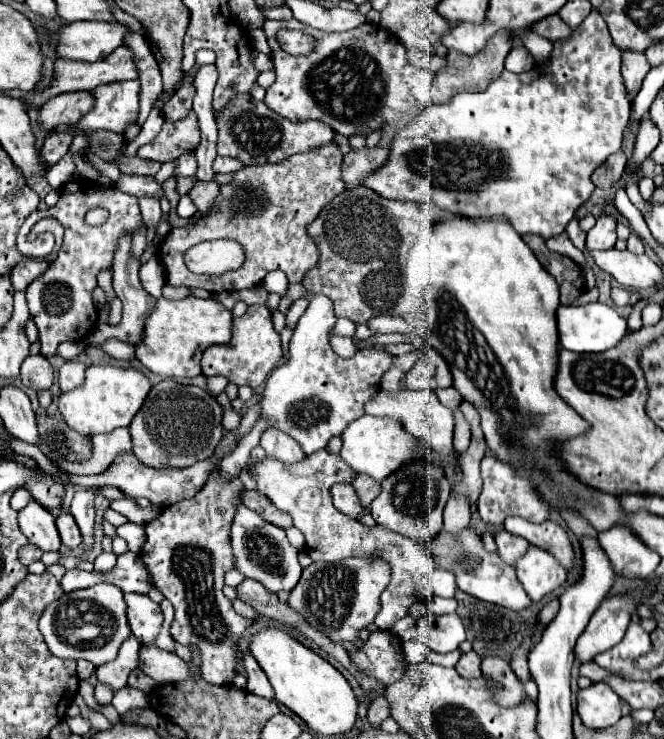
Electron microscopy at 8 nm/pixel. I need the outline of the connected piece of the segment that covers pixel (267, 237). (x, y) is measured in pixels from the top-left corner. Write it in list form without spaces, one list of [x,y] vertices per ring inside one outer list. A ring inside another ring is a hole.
[[[337,145],[321,147],[309,155],[293,155],[279,165],[249,165],[239,173],[233,173],[233,183],[221,187],[221,207],[215,207],[209,215],[199,217],[195,225],[183,229],[171,229],[159,257],[167,271],[167,283],[207,289],[211,293],[241,291],[255,287],[269,271],[281,269],[287,273],[289,283],[297,283],[303,275],[319,263],[319,247],[307,235],[307,225],[319,215],[319,211],[339,193],[345,191],[341,183],[341,151]],[[233,239],[245,247],[245,265],[237,271],[229,271],[219,277],[195,275],[187,269],[183,255],[189,247],[201,241]]]

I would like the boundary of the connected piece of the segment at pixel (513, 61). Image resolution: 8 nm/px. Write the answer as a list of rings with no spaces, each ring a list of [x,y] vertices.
[[[523,45],[513,47],[513,51],[509,53],[509,57],[505,61],[505,69],[513,71],[513,73],[529,71],[529,69],[533,69],[533,65],[535,65],[535,59],[531,57],[531,53]]]

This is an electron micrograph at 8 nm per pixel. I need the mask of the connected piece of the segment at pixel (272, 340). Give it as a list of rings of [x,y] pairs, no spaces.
[[[251,305],[243,317],[233,319],[231,343],[227,347],[209,347],[203,355],[201,367],[205,377],[221,375],[235,385],[249,385],[251,389],[255,389],[281,363],[281,359],[283,359],[283,347],[279,333],[273,329],[271,311],[265,305]]]

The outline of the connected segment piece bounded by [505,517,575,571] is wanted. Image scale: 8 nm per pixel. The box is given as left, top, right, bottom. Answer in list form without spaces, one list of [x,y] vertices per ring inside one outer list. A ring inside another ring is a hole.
[[[509,517],[505,521],[505,529],[511,535],[527,539],[535,547],[549,551],[567,571],[573,569],[575,553],[573,553],[571,541],[569,541],[565,529],[561,529],[557,523],[545,521],[541,525],[535,525],[535,523],[521,519],[521,517]]]

